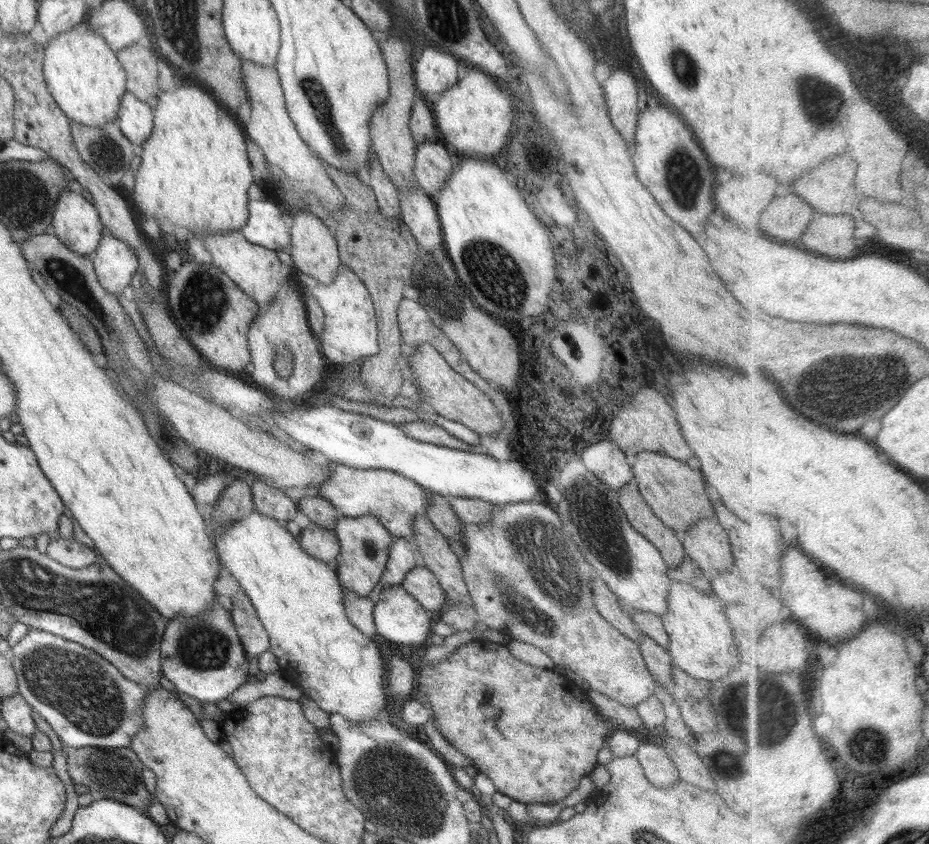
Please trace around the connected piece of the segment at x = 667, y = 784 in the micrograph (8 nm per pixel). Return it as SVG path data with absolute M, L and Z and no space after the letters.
M641 744L635 752L644 774L656 788L672 788L678 784L679 772L668 753L657 744Z

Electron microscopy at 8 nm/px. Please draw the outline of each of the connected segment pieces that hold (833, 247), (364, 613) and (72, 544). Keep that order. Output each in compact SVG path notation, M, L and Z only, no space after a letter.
M824 216L812 222L804 246L834 258L854 258L858 254L856 230L854 216Z
M344 587L343 594L345 613L350 623L367 637L376 636L377 630L373 621L374 596L356 595L354 591L348 591L346 587Z
M74 537L51 540L46 554L68 568L84 568L98 562L96 550L78 542Z

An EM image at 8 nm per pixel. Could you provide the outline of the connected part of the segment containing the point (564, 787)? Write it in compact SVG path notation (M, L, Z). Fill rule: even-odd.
M474 640L470 643L465 643L460 646L454 653L450 654L448 658L440 660L438 664L428 664L424 660L424 665L420 666L420 670L416 673L416 686L417 691L413 694L414 698L426 697L426 700L430 703L431 709L434 714L434 723L440 734L458 751L465 754L474 762L475 768L478 772L486 774L488 778L496 784L496 790L506 794L510 798L524 802L524 804L534 804L536 802L552 805L556 802L560 802L563 798L566 798L572 790L578 788L580 780L584 776L588 777L588 774L593 772L598 764L598 752L604 746L604 742L608 740L608 737L612 733L613 729L610 725L602 719L600 712L590 701L586 695L586 691L576 685L571 680L566 680L564 676L552 672L552 669L546 669L542 667L534 668L530 664L518 660L510 650L506 648L504 644L495 644L488 640ZM488 706L496 706L502 710L502 714L498 716L498 720L490 722L486 720L486 708Z

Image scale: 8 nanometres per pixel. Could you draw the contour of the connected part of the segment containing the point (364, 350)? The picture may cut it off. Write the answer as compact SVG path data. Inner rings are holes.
M341 263L336 278L329 285L322 284L318 279L303 272L300 272L296 279L312 292L312 296L324 311L324 332L317 340L320 351L328 363L345 367L360 359L370 359L378 353L379 330L374 301L366 285L348 265Z

